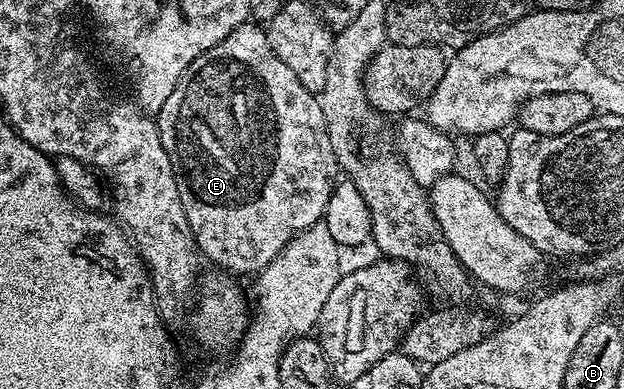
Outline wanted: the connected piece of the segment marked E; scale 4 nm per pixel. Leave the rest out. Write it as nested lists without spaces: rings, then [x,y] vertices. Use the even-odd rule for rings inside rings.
[[[247,20],[238,26],[216,48],[208,48],[180,76],[172,96],[164,100],[164,108],[156,116],[160,144],[164,144],[164,152],[168,152],[168,160],[172,164],[172,172],[176,176],[176,188],[180,192],[180,204],[184,204],[184,212],[188,216],[188,224],[194,233],[194,243],[198,245],[201,257],[210,262],[215,262],[222,270],[231,270],[234,274],[257,275],[274,257],[290,243],[296,235],[304,232],[312,224],[323,221],[326,205],[330,194],[336,185],[340,174],[340,167],[336,156],[332,152],[332,140],[328,140],[328,128],[324,120],[324,112],[320,108],[318,98],[300,80],[296,80],[291,72],[272,52],[272,44],[268,44],[268,36],[261,25]]]

